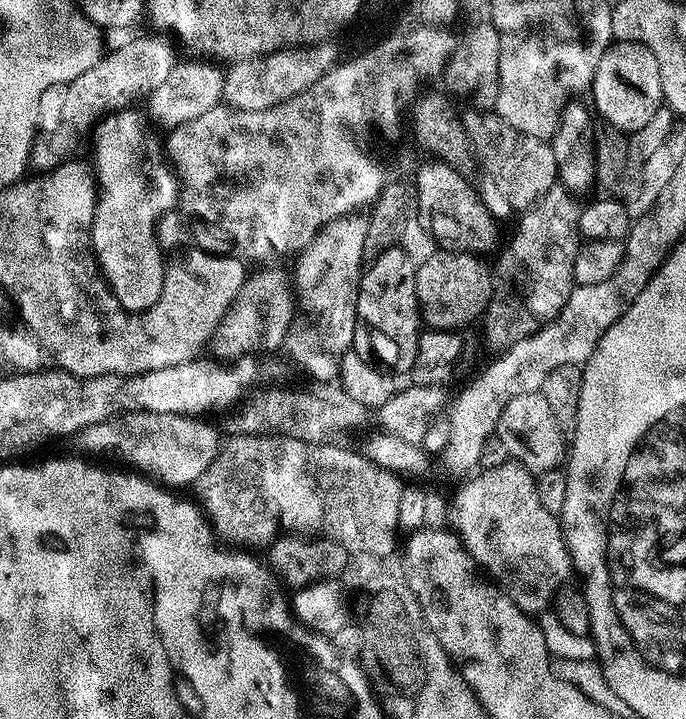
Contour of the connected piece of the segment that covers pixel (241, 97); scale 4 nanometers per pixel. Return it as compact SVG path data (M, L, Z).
M313 44L301 45L299 48L284 48L277 52L270 52L263 58L255 60L237 60L231 65L228 77L222 80L222 96L229 108L238 110L266 110L270 106L278 106L300 93L310 90L312 84L326 75L332 67L332 56L326 50L327 45Z

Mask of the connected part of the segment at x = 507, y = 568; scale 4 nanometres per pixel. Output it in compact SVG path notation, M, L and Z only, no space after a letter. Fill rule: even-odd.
M510 458L502 466L477 471L468 479L456 497L451 497L451 527L477 565L523 612L545 611L556 592L569 583L568 575L573 575L574 569L559 519L549 514L538 498L536 476Z

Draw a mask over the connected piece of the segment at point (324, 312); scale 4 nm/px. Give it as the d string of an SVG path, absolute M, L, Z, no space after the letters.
M346 215L332 220L316 233L311 244L299 253L300 261L294 269L294 292L298 297L298 311L289 326L286 352L292 355L293 365L301 364L303 371L314 380L335 381L340 374L340 363L352 348L356 329L356 295L360 289L360 277L365 267L364 239L368 221L363 215Z

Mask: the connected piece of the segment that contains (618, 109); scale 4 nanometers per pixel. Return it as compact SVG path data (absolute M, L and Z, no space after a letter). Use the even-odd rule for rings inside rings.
M621 40L613 43L602 54L602 62L598 62L598 70L594 74L594 82L590 89L591 103L596 103L595 111L600 111L599 119L605 124L631 134L642 130L650 118L664 104L662 94L662 78L658 78L658 58L646 50L646 46Z

